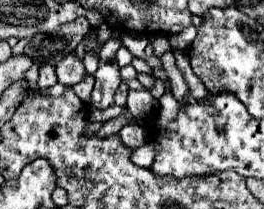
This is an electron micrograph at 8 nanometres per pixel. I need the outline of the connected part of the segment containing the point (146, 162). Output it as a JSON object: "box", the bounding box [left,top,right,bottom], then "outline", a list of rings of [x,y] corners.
{"box":[132,142,156,168],"outline":[[[146,142],[138,150],[134,150],[132,162],[136,162],[138,166],[146,166],[148,168],[148,166],[152,166],[152,154],[156,154],[156,146],[152,146],[152,142]]]}

